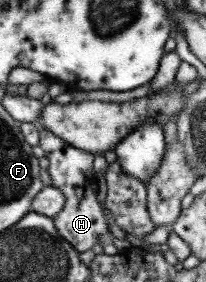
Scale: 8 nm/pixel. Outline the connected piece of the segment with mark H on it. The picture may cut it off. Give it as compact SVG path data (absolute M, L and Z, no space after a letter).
M39 129L39 147L48 159L48 174L51 186L63 192L65 203L63 209L50 220L52 231L57 233L75 252L81 253L91 250L95 243L106 247L114 239L109 232L109 225L105 221L101 210L101 201L97 201L97 177L93 172L93 154L82 149L74 148L60 137L45 129Z

